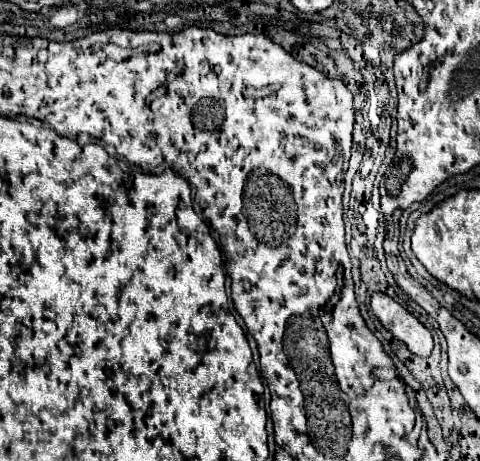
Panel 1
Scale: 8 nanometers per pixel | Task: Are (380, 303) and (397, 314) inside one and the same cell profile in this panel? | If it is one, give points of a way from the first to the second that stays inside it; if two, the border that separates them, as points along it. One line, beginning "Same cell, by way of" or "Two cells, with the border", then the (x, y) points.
Same cell, by way of (389, 308)

